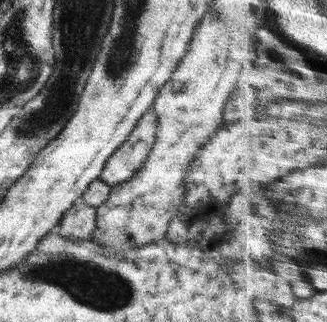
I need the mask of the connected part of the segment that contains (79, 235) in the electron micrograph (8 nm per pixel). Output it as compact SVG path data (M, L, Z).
M82 199L64 213L60 222L63 225L58 235L70 240L90 240L98 229L96 208L89 207Z

